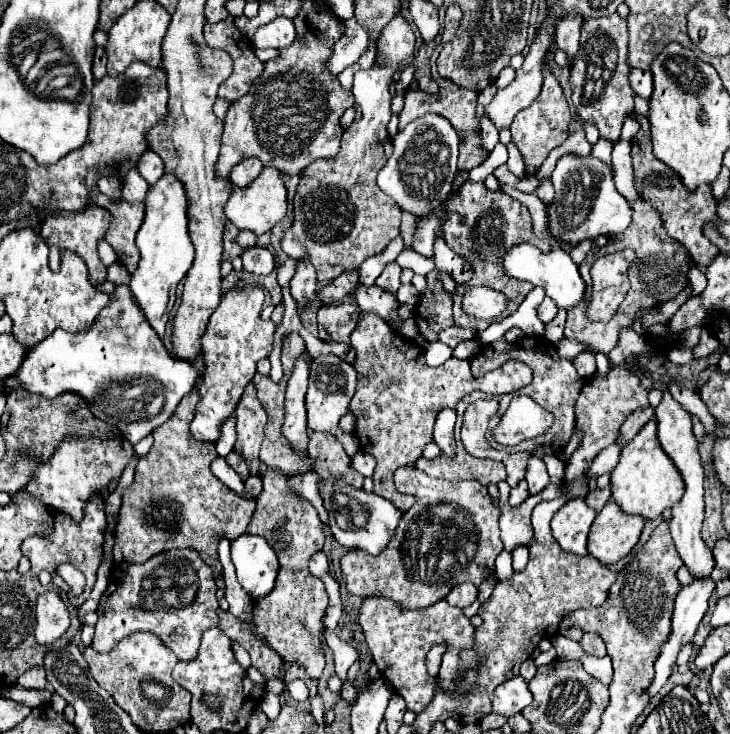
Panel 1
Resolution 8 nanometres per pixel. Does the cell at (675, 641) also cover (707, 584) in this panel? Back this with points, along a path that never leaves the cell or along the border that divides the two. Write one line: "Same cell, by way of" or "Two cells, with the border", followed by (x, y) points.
Same cell, by way of (690, 613)

